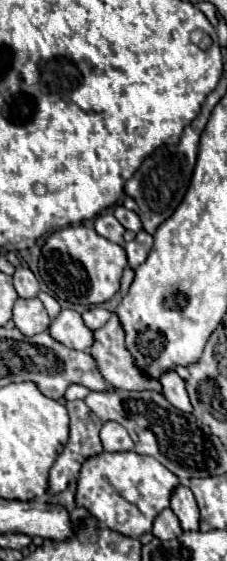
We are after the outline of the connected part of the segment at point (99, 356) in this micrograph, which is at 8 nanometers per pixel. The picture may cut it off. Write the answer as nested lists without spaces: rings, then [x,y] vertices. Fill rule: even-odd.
[[[115,313],[105,323],[105,327],[95,331],[95,343],[89,349],[95,357],[101,375],[117,389],[127,391],[161,391],[161,383],[157,379],[149,379],[149,375],[141,375],[137,367],[133,367],[133,355],[125,347],[125,331],[121,331],[121,321]]]

